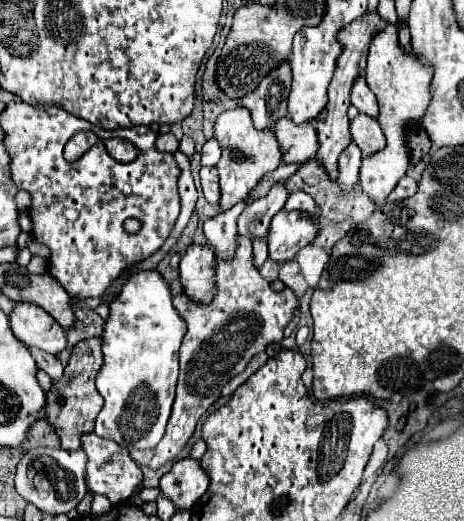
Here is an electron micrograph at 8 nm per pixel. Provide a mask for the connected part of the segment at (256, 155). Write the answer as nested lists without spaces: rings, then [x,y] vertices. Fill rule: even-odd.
[[[240,103],[234,109],[220,113],[214,129],[216,129],[214,137],[218,139],[222,149],[222,157],[216,169],[220,175],[220,191],[222,191],[220,211],[224,211],[240,201],[248,201],[248,195],[256,187],[260,177],[264,177],[268,171],[274,171],[278,165],[282,165],[282,161],[280,161],[280,145],[276,145],[276,135],[272,133],[272,129],[256,129],[252,125],[252,115]]]

